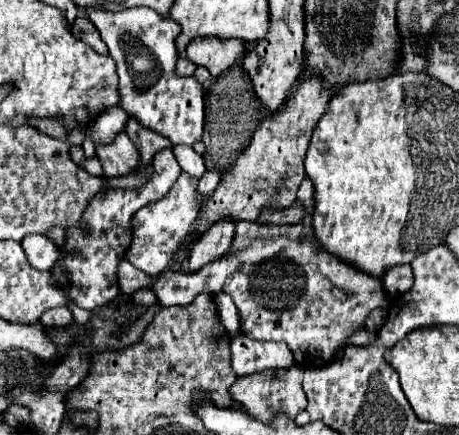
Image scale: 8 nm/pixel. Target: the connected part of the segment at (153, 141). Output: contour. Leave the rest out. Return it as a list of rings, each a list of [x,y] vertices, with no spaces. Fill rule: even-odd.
[[[130,118],[130,120],[128,120],[128,124],[126,124],[126,134],[130,136],[130,140],[136,144],[138,152],[140,152],[142,162],[140,162],[138,168],[142,168],[142,164],[148,164],[158,150],[172,146],[170,140],[166,140],[164,136],[156,134],[156,132],[150,130],[150,128],[144,128],[136,118]]]

